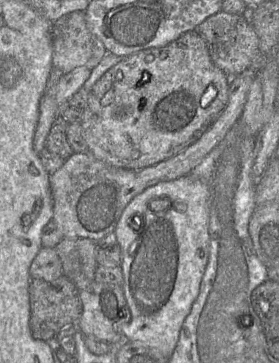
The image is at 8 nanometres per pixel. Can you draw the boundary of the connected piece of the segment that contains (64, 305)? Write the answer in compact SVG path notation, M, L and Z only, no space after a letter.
M65 276L50 281L32 278L29 285L29 324L33 338L47 342L66 326L77 324L82 312L79 292Z

